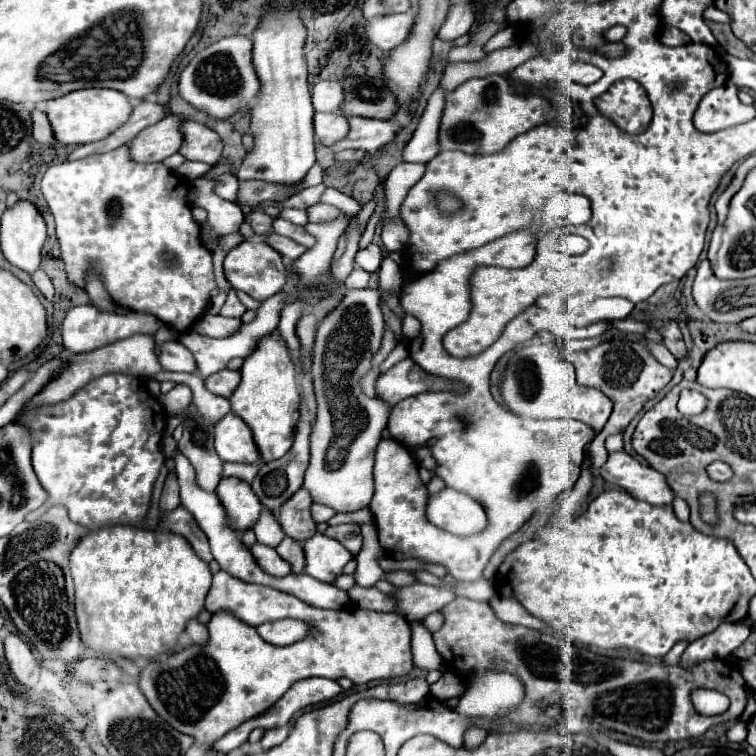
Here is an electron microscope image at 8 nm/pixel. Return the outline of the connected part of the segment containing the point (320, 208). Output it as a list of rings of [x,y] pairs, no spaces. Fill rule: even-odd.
[[[314,204],[308,208],[308,220],[318,224],[318,222],[332,222],[340,216],[342,212],[330,204]]]

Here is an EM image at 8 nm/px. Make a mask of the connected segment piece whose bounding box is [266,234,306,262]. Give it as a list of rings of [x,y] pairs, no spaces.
[[[270,234],[270,236],[266,238],[266,242],[268,242],[274,250],[278,250],[278,252],[284,256],[284,260],[288,260],[288,262],[300,258],[300,256],[306,252],[306,246],[294,242],[294,240],[286,238],[286,236],[280,236],[280,234]]]

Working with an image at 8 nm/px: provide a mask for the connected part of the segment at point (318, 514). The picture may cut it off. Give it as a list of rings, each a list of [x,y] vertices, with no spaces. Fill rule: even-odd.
[[[312,504],[312,518],[314,518],[314,522],[317,524],[328,522],[334,514],[336,514],[336,512],[334,512],[332,508],[324,506],[324,504]]]

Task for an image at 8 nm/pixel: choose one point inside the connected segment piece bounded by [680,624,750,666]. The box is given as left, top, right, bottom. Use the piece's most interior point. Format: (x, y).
(726, 638)

